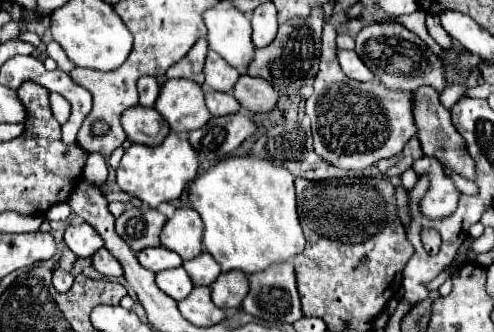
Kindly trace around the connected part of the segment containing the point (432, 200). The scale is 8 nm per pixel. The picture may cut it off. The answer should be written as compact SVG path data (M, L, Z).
M421 157L413 163L413 169L417 171L417 175L427 173L431 179L431 189L421 203L423 215L427 217L451 215L451 211L455 211L455 205L459 201L459 191L455 189L453 181L445 177L441 163L435 157Z

